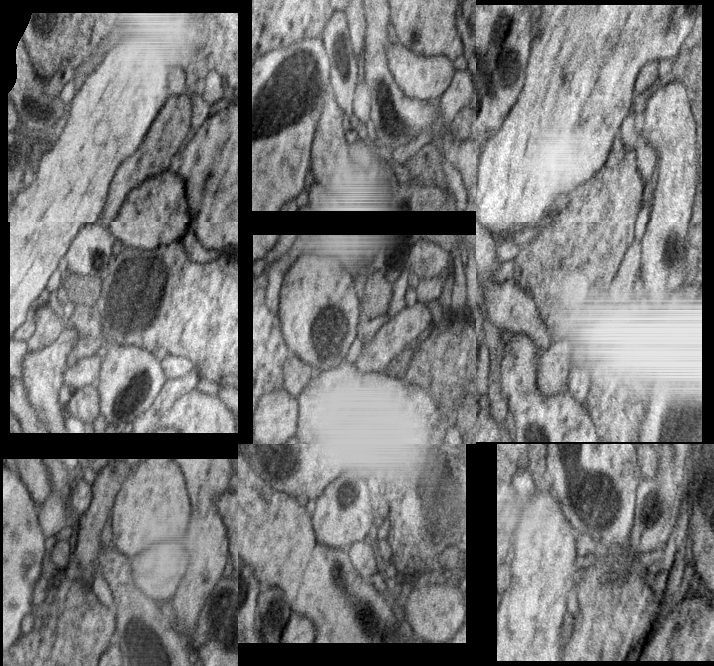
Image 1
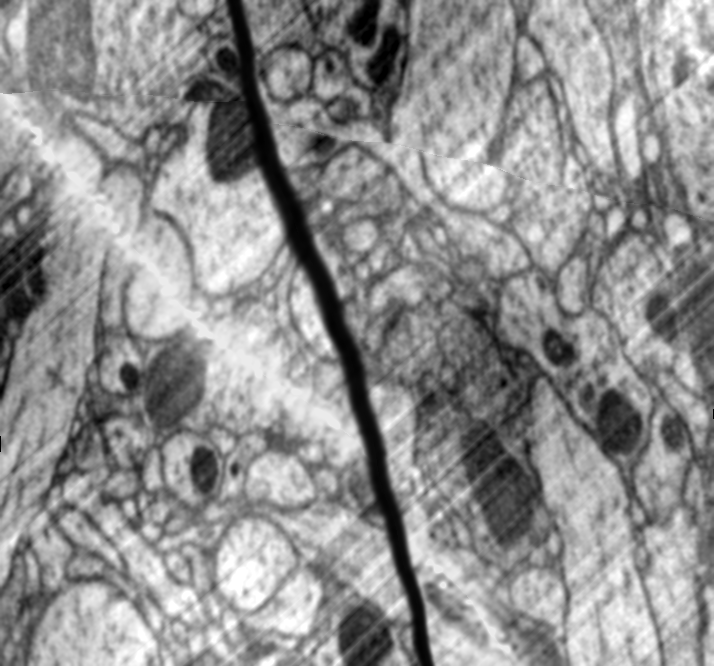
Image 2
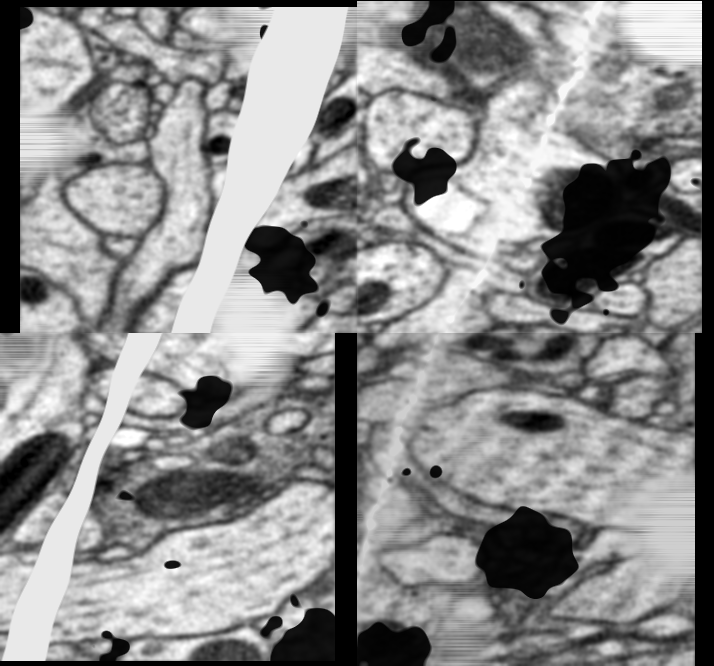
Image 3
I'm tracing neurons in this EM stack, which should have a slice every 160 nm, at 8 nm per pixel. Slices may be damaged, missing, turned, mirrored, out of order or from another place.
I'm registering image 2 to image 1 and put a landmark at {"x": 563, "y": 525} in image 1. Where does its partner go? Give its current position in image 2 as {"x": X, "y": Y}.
{"x": 590, "y": 458}

